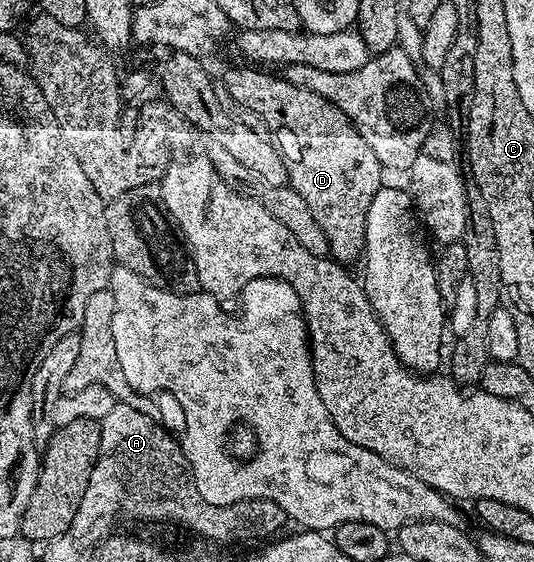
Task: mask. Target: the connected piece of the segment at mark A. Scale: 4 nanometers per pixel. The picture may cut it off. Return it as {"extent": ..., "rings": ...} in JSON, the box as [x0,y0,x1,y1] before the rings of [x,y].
{"extent":[70,403,289,545],"rings":[[[116,403],[113,411],[103,417],[99,458],[93,467],[93,475],[89,475],[89,487],[85,487],[85,495],[81,495],[81,507],[71,524],[70,534],[78,542],[102,541],[116,528],[115,520],[119,513],[124,513],[127,517],[145,517],[149,521],[167,521],[170,517],[176,517],[187,525],[196,525],[209,540],[220,541],[223,545],[235,545],[238,541],[262,542],[284,532],[283,524],[288,524],[289,519],[285,511],[281,511],[281,507],[277,507],[277,503],[272,501],[249,499],[232,505],[205,505],[201,495],[195,491],[191,465],[187,462],[182,444],[176,438],[174,441],[155,419],[152,414],[142,413],[137,411],[137,407],[122,403]]]}

